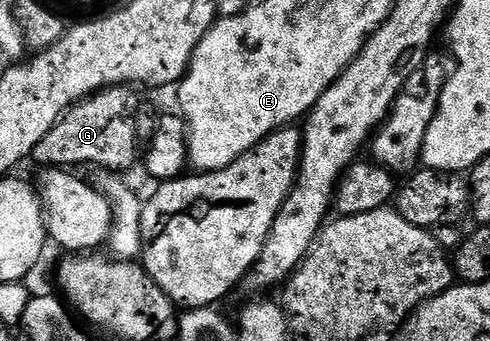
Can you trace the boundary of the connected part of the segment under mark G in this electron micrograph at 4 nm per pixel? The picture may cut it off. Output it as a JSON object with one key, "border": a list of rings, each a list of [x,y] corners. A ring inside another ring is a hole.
{"border":[[[108,86],[105,90],[98,90],[90,94],[75,105],[39,140],[39,144],[33,150],[32,161],[37,161],[41,168],[77,168],[73,166],[85,166],[90,162],[93,166],[102,166],[105,172],[125,172],[139,162],[139,143],[135,132],[135,116],[137,109],[141,107],[142,99],[137,98],[138,91],[127,86]]]}

